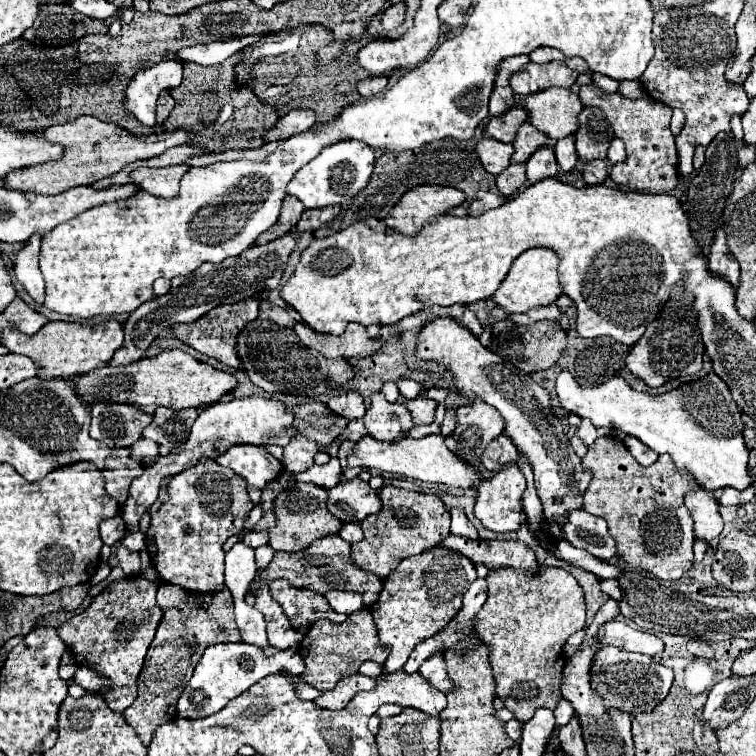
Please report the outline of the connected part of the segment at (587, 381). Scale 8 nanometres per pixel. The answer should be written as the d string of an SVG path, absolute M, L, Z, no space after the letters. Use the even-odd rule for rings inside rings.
M571 315L571 329L569 329L569 343L567 343L567 351L563 353L563 357L559 359L559 363L547 371L539 371L539 373L533 373L531 377L541 385L545 387L549 393L555 393L555 379L559 375L559 371L571 371L571 375L577 379L577 383L581 383L583 387L591 387L591 385L599 385L603 381L607 381L607 377L613 377L613 375L619 375L623 377L635 391L653 391L649 389L639 377L631 375L625 367L625 357L629 353L629 347L625 347L623 343L611 339L611 337L597 337L597 339L583 339L577 331L575 331L575 315Z

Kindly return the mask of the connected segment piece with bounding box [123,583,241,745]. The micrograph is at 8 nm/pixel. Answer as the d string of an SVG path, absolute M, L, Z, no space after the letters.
M161 583L157 591L157 603L163 609L163 619L159 623L157 635L147 651L143 671L139 675L139 697L131 707L125 709L125 719L143 739L151 743L155 729L177 717L177 699L191 679L195 665L199 663L203 651L213 643L241 641L241 633L233 615L233 597L229 589L219 595L195 595L175 587L171 583Z

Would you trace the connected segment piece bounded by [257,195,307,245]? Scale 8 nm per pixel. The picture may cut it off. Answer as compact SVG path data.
M287 195L287 199L283 201L283 211L281 211L279 223L275 223L275 227L271 227L267 233L261 235L257 239L257 245L267 245L269 241L289 233L297 225L297 221L299 221L299 217L303 215L305 209L307 207L303 207L303 203L299 203L299 199L295 199L293 195Z

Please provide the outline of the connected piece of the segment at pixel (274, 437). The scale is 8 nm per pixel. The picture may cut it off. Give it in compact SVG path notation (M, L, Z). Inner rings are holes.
M261 395L239 397L239 399L233 397L233 399L219 401L219 403L209 405L207 409L203 409L191 427L189 441L185 445L175 447L167 457L159 457L157 463L153 463L151 467L145 467L143 475L131 483L129 497L121 507L121 517L125 521L127 531L139 531L139 519L157 501L163 479L169 479L185 469L191 469L193 465L197 465L197 461L201 457L217 459L233 445L249 443L249 445L281 445L281 447L285 447L299 433L297 429L293 429L293 419L295 419L295 415L287 409L287 405L283 401L265 399Z

